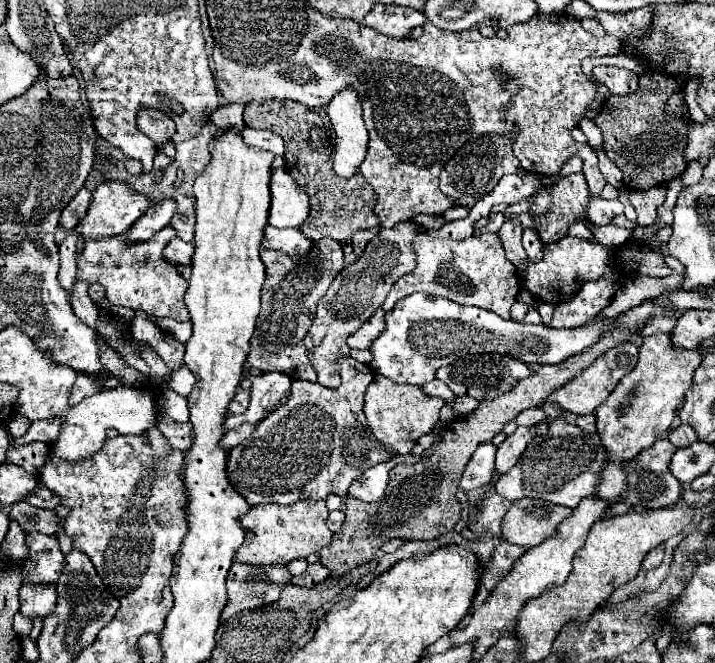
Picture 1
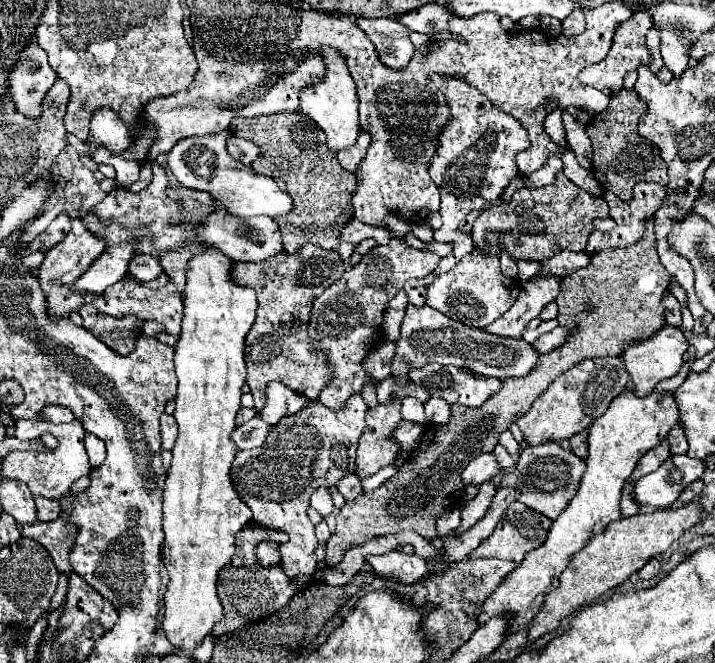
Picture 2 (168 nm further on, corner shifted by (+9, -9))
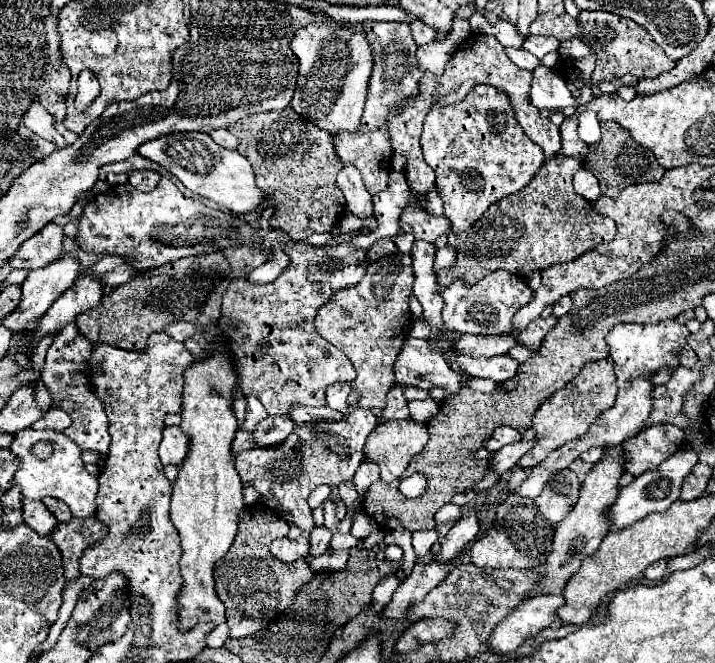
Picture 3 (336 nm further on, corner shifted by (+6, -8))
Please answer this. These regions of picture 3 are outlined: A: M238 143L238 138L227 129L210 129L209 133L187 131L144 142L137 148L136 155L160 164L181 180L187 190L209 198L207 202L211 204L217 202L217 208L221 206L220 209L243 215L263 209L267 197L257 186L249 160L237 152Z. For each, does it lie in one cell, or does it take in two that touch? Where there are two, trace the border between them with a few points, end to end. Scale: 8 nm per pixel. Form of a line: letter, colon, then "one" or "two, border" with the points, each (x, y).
A: two, border (207, 134), (220, 145), (235, 149)

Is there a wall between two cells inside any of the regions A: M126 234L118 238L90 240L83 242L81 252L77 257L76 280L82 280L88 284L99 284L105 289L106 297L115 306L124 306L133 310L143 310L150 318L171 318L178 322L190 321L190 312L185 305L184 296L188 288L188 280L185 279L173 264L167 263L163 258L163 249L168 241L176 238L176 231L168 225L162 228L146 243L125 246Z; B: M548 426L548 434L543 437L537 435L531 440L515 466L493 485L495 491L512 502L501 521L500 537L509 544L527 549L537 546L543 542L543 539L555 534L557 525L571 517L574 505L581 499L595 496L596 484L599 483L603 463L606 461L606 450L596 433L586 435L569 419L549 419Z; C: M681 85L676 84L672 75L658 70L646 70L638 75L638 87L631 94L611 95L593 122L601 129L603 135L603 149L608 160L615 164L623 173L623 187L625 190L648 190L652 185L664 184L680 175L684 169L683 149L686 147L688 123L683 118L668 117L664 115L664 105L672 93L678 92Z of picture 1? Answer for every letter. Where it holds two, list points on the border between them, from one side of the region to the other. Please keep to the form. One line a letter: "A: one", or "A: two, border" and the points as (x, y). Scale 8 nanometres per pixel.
A: one
B: two, border (512, 502), (520, 497), (528, 496), (572, 508)
C: one

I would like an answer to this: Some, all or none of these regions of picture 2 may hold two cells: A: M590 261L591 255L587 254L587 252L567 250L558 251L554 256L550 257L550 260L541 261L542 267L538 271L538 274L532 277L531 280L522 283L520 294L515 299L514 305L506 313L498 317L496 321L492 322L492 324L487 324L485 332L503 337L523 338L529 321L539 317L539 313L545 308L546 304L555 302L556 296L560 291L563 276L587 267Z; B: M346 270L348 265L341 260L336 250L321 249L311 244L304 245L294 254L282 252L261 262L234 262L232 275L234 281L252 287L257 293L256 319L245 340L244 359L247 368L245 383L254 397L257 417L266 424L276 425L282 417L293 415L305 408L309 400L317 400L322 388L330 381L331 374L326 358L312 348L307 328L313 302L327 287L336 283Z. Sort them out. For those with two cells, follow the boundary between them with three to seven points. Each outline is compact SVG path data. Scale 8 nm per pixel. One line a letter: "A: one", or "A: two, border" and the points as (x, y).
A: two, border (562, 276), (545, 274), (531, 280)
B: two, border (309, 399), (286, 384), (273, 380), (265, 387), (263, 405), (257, 410)

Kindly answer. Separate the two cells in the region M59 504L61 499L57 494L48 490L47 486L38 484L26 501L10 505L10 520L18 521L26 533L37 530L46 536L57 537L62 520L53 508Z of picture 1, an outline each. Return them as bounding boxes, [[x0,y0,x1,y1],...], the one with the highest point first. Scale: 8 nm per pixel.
[[27,484,61,510],[10,501,61,537]]

